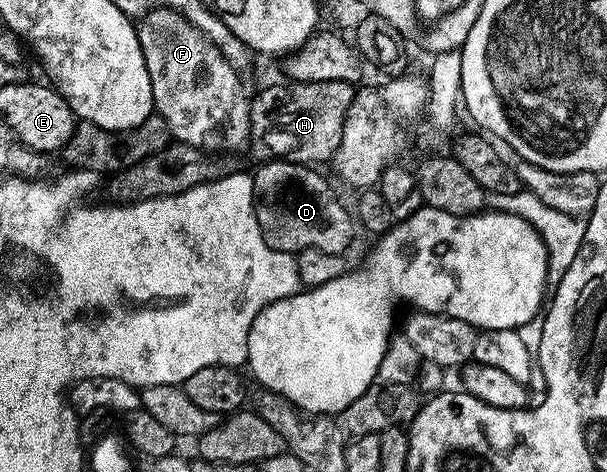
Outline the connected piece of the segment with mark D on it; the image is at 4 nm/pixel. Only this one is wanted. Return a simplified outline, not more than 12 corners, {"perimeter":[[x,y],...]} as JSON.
{"perimeter":[[293,159],[252,170],[273,249],[346,252],[355,217]]}

